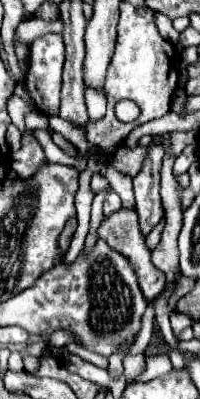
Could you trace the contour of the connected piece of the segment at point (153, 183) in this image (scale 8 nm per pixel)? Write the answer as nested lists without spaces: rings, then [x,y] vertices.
[[[152,146],[148,158],[144,162],[142,172],[134,178],[134,194],[136,194],[136,212],[140,232],[146,238],[152,228],[162,220],[162,200],[160,200],[160,166],[164,158],[164,148]]]

